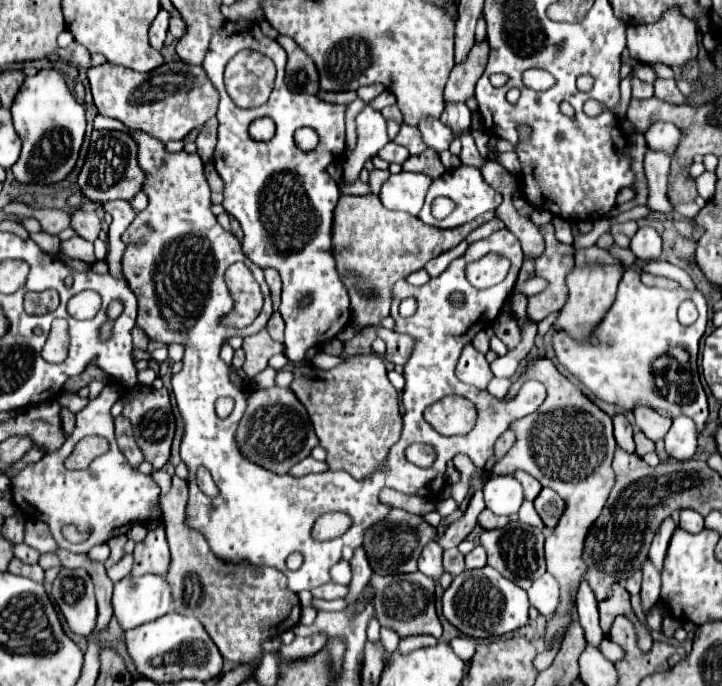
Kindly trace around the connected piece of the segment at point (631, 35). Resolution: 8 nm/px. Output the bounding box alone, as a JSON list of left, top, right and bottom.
[626,9,698,67]

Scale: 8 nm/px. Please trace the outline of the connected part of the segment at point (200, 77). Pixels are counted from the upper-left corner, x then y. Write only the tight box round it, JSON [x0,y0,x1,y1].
[88,57,220,141]

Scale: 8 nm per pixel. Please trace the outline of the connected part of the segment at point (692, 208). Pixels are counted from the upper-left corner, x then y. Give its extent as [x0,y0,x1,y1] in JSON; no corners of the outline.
[674,201,700,217]

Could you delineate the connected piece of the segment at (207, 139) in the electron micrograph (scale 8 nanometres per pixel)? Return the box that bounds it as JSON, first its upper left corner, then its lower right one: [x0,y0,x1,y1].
[196,117,218,165]

